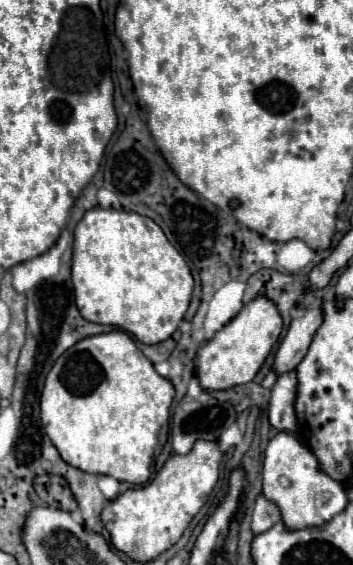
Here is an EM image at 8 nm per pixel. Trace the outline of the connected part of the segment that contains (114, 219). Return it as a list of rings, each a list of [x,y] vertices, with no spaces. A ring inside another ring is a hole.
[[[104,208],[88,210],[74,230],[72,284],[76,306],[88,322],[118,326],[144,344],[160,344],[176,332],[178,322],[188,310],[194,288],[194,280],[186,260],[168,242],[162,228],[154,220],[136,212]]]

